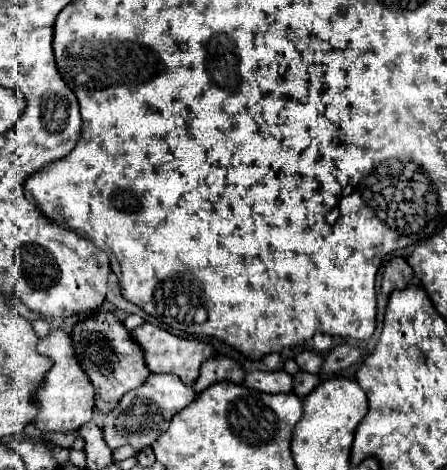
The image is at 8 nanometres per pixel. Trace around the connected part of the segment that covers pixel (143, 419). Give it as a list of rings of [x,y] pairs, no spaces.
[[[150,374],[142,386],[126,392],[126,396],[122,396],[118,406],[106,414],[104,426],[102,426],[104,440],[112,450],[130,444],[136,452],[140,452],[152,446],[152,442],[162,432],[166,432],[172,416],[178,414],[182,408],[186,408],[194,398],[196,398],[196,392],[192,390],[192,386],[182,384],[178,376]]]

